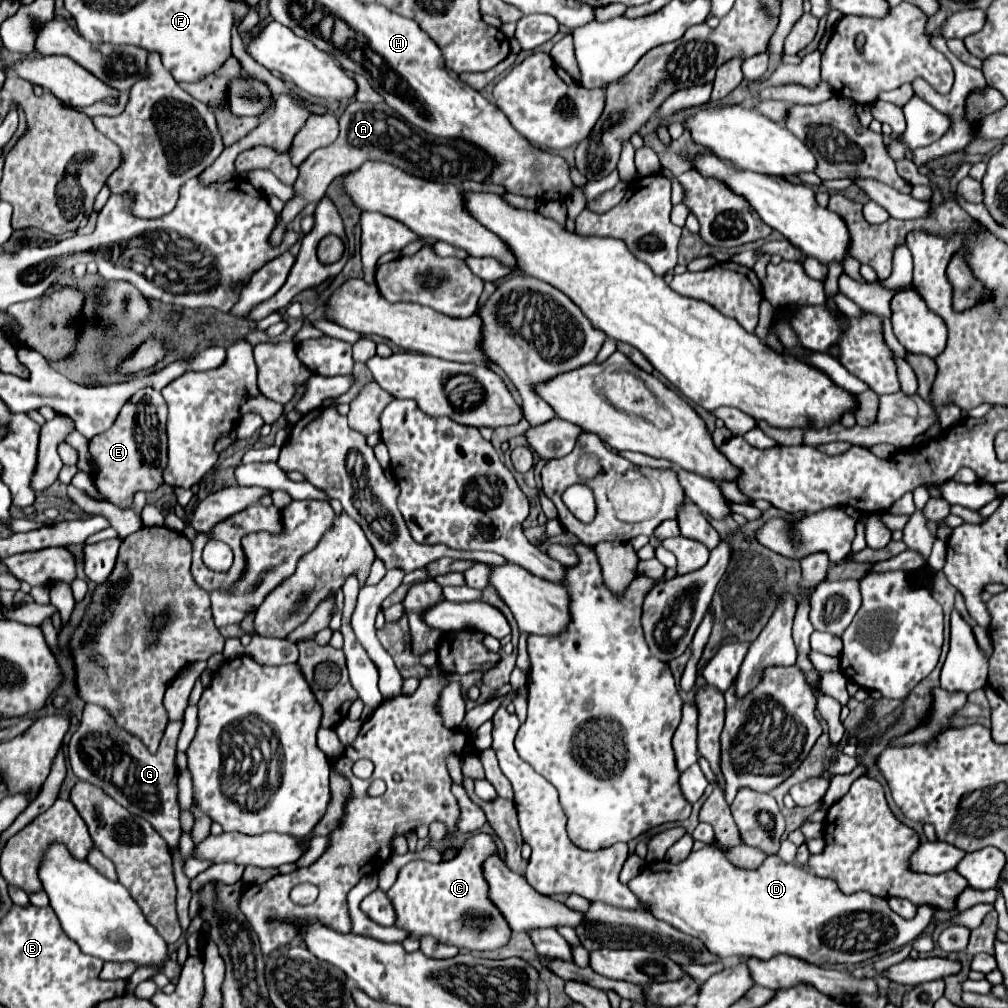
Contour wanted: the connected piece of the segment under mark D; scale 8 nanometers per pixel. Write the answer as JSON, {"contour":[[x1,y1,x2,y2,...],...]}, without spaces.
{"contour":[[705,846,689,854,687,860,671,864,667,860,647,864,637,878,629,884,629,890,651,908,651,914,663,922,669,922,677,930,699,938,721,960,727,956,737,958,761,958,769,960,775,954,799,956,813,964,859,964,889,950,899,950,911,944,931,922,935,910,921,906,913,920,901,918,893,912,885,898,869,896,869,892,843,894,835,880,821,878,797,864,787,864,779,856,769,856,757,870,735,868,719,848]]}

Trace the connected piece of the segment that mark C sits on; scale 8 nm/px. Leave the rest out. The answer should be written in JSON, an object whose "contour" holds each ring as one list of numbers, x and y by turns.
{"contour":[[479,832,469,836,453,860,439,864,409,862,401,868,387,896,395,908,395,928,409,932,411,938,433,936,441,944,453,944,467,950,497,950,511,940,511,928,505,916,489,900,489,884,481,872,481,864,489,856,499,856,499,848,491,834]]}

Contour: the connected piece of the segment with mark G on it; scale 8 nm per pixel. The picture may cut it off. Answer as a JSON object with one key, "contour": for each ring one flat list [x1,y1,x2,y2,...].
{"contour":[[87,704,81,724,69,740,69,760,75,776,103,788,129,812,151,822,151,826,163,836,171,850,179,846,183,832,177,806,177,770,173,766,179,730,179,722,169,722,157,754,149,754,141,740,121,730,103,708]]}

